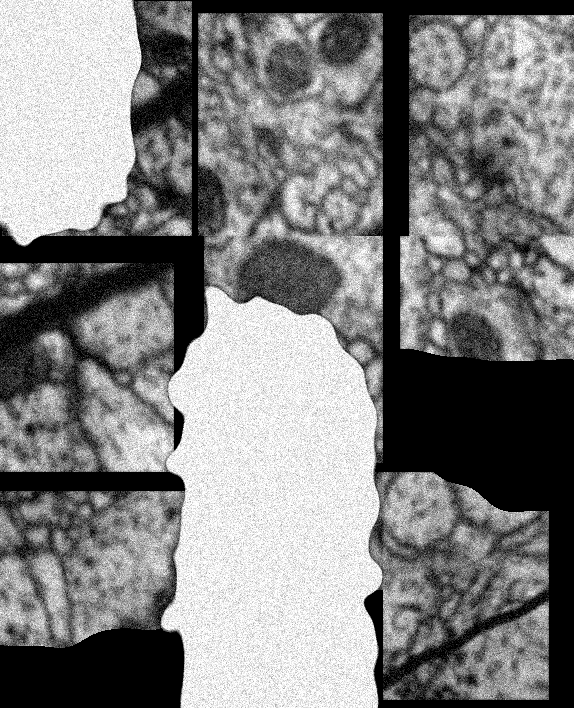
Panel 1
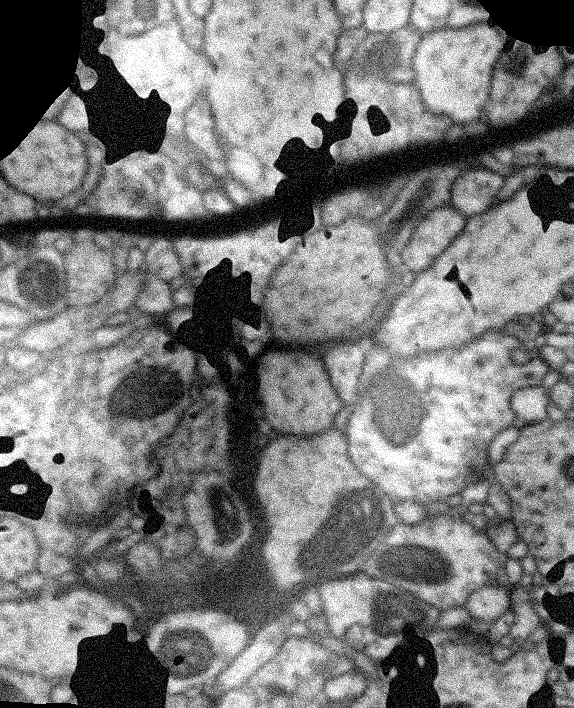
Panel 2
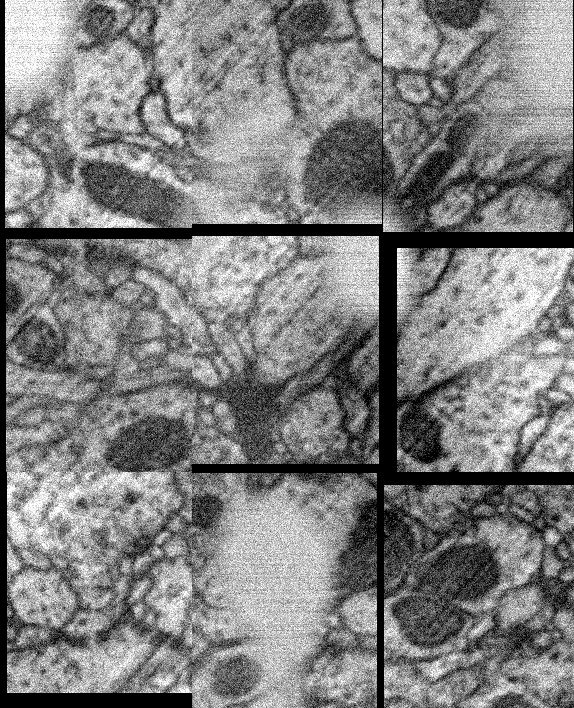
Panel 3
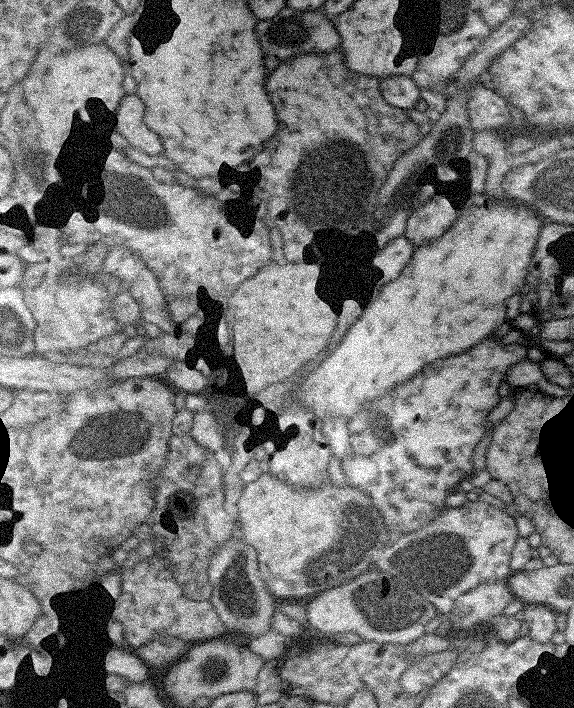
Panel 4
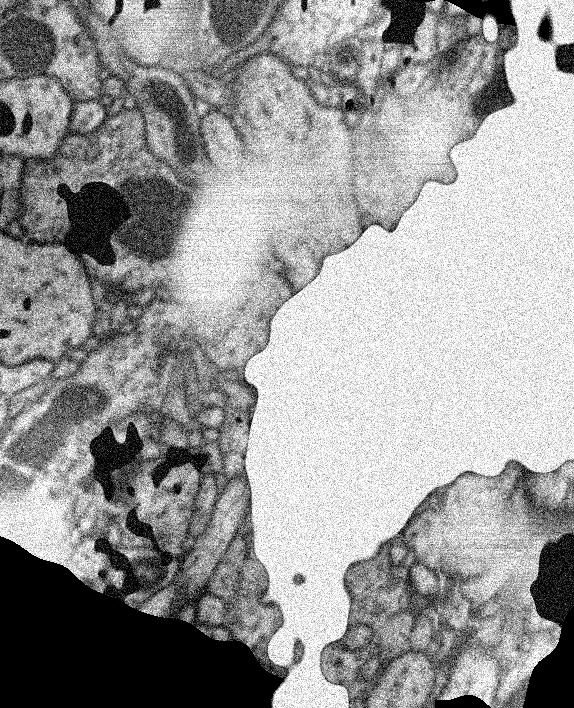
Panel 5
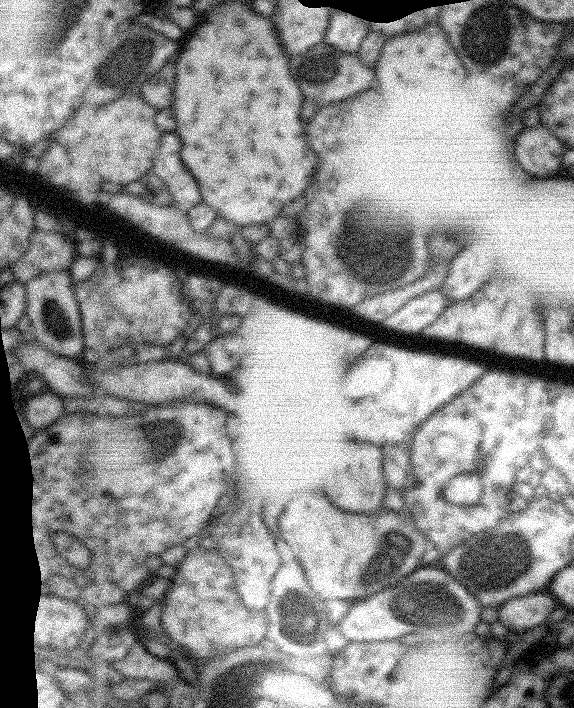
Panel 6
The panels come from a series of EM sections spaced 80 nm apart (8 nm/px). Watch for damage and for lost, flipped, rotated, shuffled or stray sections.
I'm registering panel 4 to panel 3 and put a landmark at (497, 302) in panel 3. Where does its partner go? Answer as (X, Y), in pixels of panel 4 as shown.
(460, 292)

